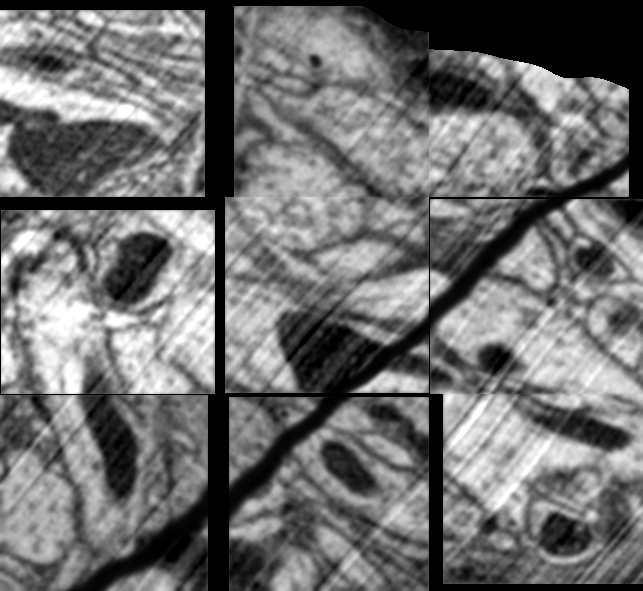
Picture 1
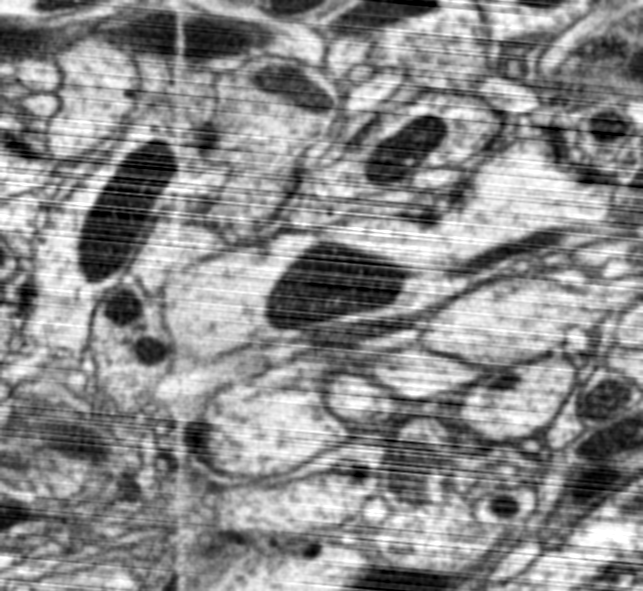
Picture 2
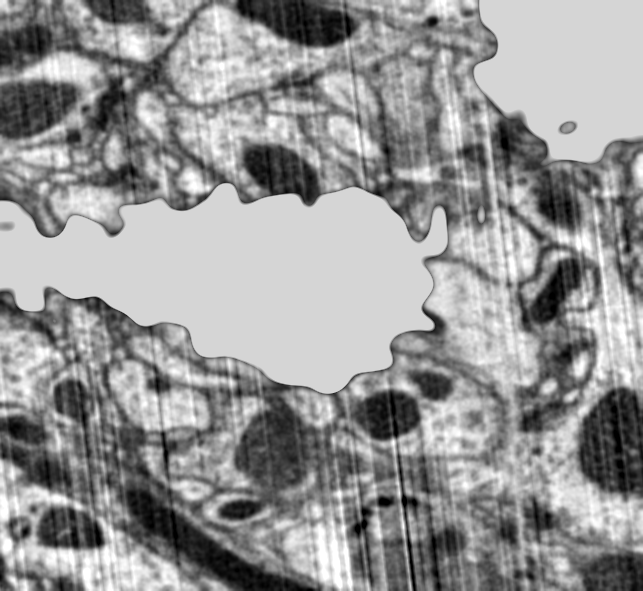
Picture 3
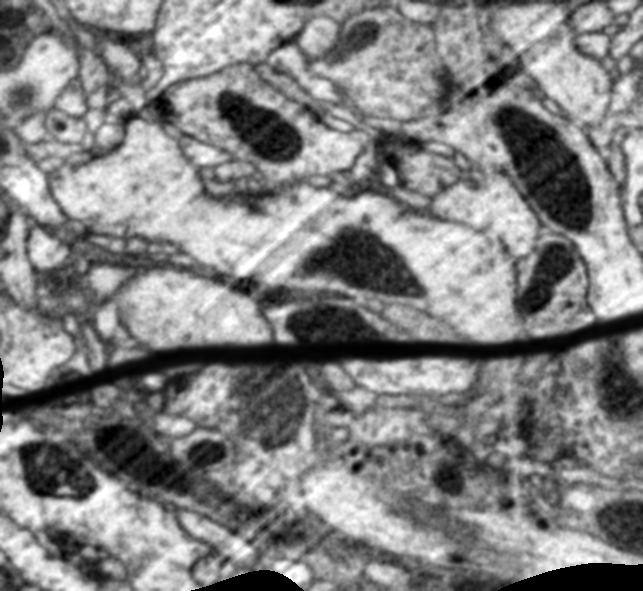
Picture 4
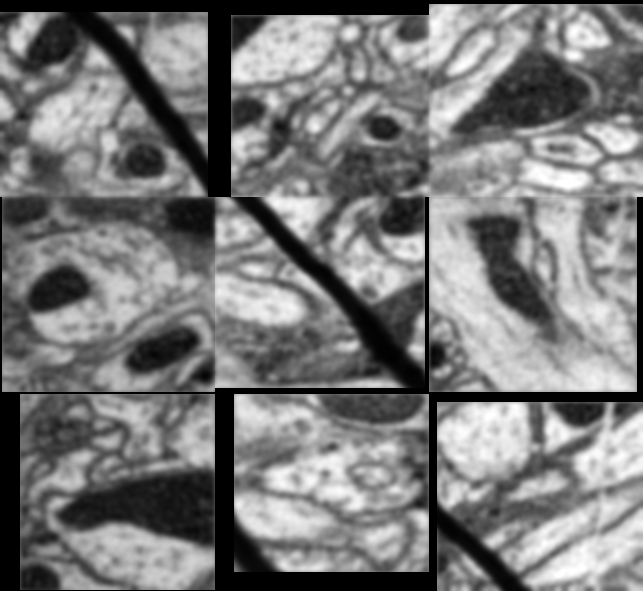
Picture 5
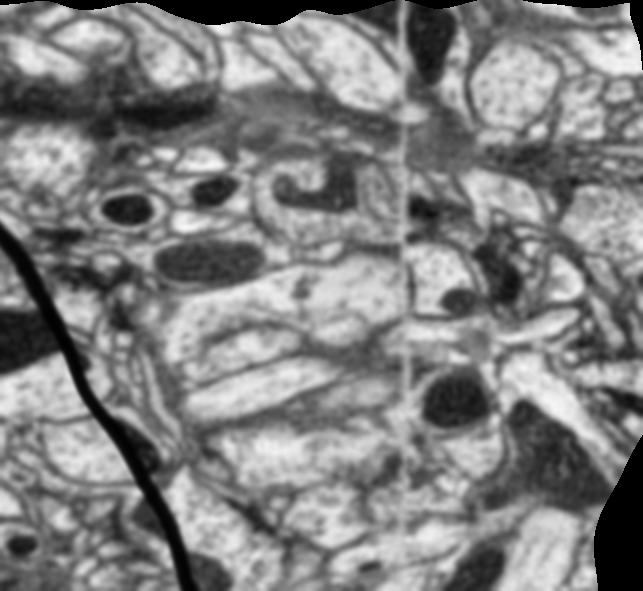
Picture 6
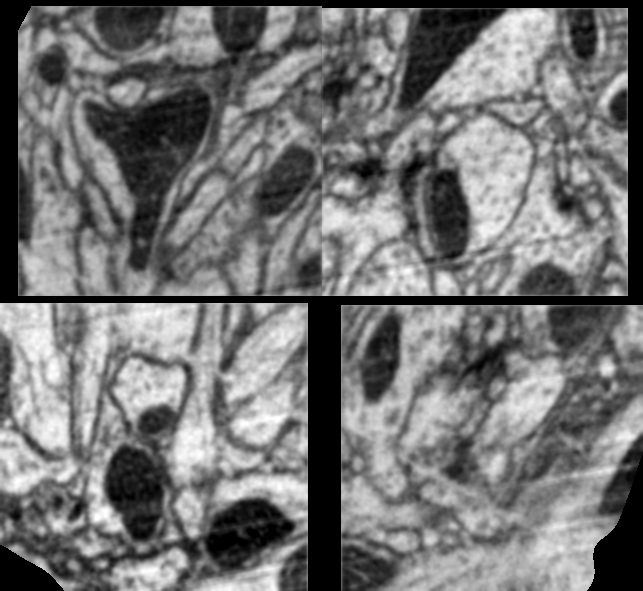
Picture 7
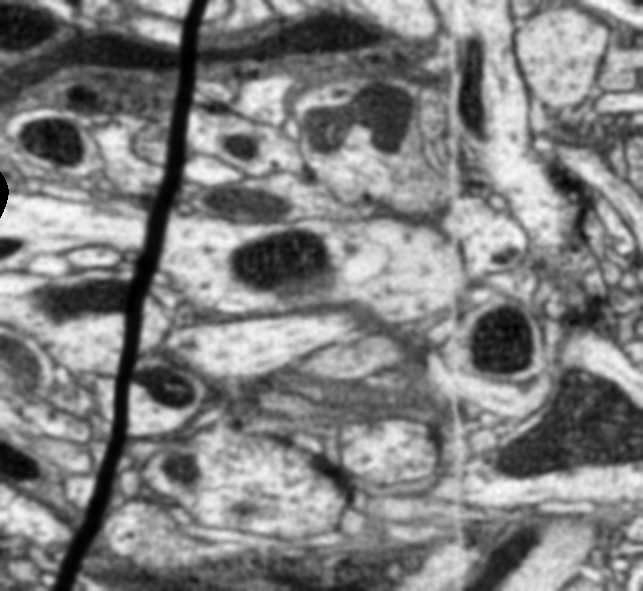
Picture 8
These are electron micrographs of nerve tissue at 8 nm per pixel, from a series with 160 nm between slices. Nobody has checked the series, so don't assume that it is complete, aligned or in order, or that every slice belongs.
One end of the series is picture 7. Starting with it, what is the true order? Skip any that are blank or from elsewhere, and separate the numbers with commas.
7, 5, 6, 8, 1, 2, 4, 3

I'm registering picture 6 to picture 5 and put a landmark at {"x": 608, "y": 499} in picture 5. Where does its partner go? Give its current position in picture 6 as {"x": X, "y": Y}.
{"x": 396, "y": 131}

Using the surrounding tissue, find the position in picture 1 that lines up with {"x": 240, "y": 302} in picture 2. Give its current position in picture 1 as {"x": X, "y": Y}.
{"x": 247, "y": 315}

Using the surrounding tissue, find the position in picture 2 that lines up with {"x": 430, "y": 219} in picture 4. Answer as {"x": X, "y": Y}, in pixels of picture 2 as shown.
{"x": 241, "y": 261}

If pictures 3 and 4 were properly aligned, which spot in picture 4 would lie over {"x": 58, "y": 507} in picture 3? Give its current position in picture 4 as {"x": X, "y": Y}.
{"x": 52, "y": 454}

